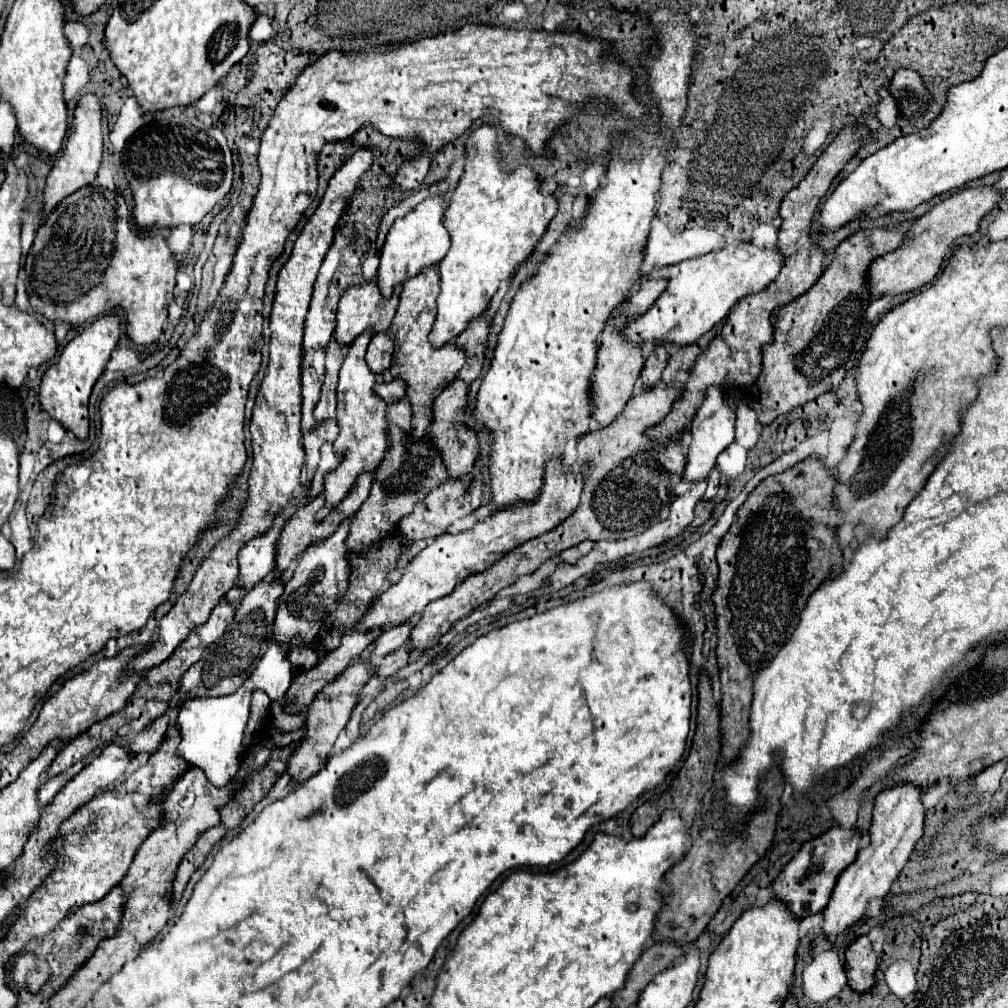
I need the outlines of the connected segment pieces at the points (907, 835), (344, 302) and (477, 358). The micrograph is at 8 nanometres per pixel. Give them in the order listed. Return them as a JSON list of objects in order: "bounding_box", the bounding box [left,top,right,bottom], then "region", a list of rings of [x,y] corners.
[{"bounding_box":[822,782,926,938],"region":[[[910,782],[882,790],[876,796],[874,820],[868,830],[870,844],[864,850],[860,850],[856,862],[852,862],[850,868],[838,876],[838,884],[830,896],[828,906],[822,912],[824,914],[822,930],[826,938],[838,936],[848,926],[858,922],[866,914],[868,904],[874,898],[888,896],[892,882],[898,878],[900,870],[906,866],[910,854],[914,852],[914,846],[924,834],[926,806],[922,804],[922,796],[924,796],[924,788]]]},{"bounding_box":[336,282,402,344],"region":[[[360,282],[360,284],[354,284],[350,286],[340,302],[338,302],[338,316],[336,316],[336,340],[342,342],[342,344],[350,344],[358,334],[362,334],[364,330],[368,330],[370,326],[374,326],[374,332],[384,332],[390,328],[392,324],[392,318],[396,314],[396,308],[398,308],[398,300],[400,300],[400,288],[402,284],[396,284],[394,292],[390,298],[382,296],[380,288],[376,282]]]},{"bounding_box":[456,312,490,382],"region":[[[486,312],[480,314],[480,318],[472,320],[468,328],[456,338],[456,344],[464,346],[466,350],[466,364],[458,372],[458,378],[464,382],[472,382],[480,376],[484,358],[486,358],[486,348],[488,348],[488,334],[490,334],[490,322],[486,318]]]}]

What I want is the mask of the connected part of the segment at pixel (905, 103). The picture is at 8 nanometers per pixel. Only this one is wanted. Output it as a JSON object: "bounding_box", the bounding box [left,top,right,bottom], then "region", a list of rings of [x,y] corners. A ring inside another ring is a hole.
{"bounding_box":[888,68,930,118],"region":[[[902,68],[900,72],[894,74],[892,82],[888,84],[888,92],[898,104],[898,112],[904,118],[914,118],[914,116],[924,116],[930,108],[930,92],[924,88],[924,82],[918,72]]]}

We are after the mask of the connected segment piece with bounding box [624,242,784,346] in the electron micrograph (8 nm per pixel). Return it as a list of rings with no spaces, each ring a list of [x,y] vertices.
[[[744,242],[738,246],[724,246],[662,270],[654,270],[652,276],[668,278],[668,286],[646,314],[638,316],[626,326],[624,334],[636,344],[652,340],[664,340],[680,346],[692,344],[712,326],[722,322],[742,296],[766,288],[780,274],[782,264],[784,258],[780,256],[778,248],[760,248],[752,242]]]

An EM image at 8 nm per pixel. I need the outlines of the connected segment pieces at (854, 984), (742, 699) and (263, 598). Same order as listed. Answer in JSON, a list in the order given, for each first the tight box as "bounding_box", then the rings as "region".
[{"bounding_box":[846,936,878,994],"region":[[[860,936],[848,950],[846,950],[846,976],[848,986],[856,990],[858,994],[868,992],[876,982],[876,968],[878,968],[878,956],[872,948],[872,942],[868,936]]]},{"bounding_box":[712,458,842,760],"region":[[[808,458],[796,464],[782,474],[764,478],[758,488],[748,496],[748,500],[738,510],[736,522],[732,524],[730,532],[724,536],[718,548],[718,586],[712,596],[716,608],[716,628],[718,628],[718,668],[722,680],[722,752],[726,760],[738,756],[738,750],[746,744],[750,730],[748,730],[748,716],[750,716],[750,702],[752,702],[752,682],[760,668],[766,668],[776,656],[776,652],[788,642],[796,624],[800,622],[800,612],[806,606],[808,596],[832,574],[842,566],[842,548],[836,536],[836,528],[830,528],[828,522],[814,522],[808,520],[804,510],[832,510],[834,504],[834,486],[838,484],[836,472],[828,470],[820,458]]]},{"bounding_box":[128,570,284,754],"region":[[[272,570],[272,574],[268,574],[260,584],[256,584],[256,588],[248,590],[244,600],[238,606],[238,614],[234,618],[234,622],[228,626],[228,632],[216,640],[216,644],[208,646],[204,652],[204,658],[194,664],[182,678],[180,678],[180,692],[176,696],[172,696],[170,702],[170,710],[160,716],[158,720],[154,720],[146,732],[140,734],[140,738],[134,738],[132,744],[128,744],[132,754],[140,754],[140,752],[148,752],[154,754],[156,748],[160,746],[160,740],[164,740],[166,728],[168,724],[172,724],[178,716],[180,704],[188,698],[196,698],[196,696],[224,696],[224,694],[232,694],[236,692],[244,680],[252,674],[252,670],[256,668],[258,660],[264,656],[264,652],[268,650],[268,646],[272,644],[274,638],[274,620],[276,620],[276,608],[278,608],[278,598],[284,592],[284,580],[280,576],[276,576],[276,570]]]}]

